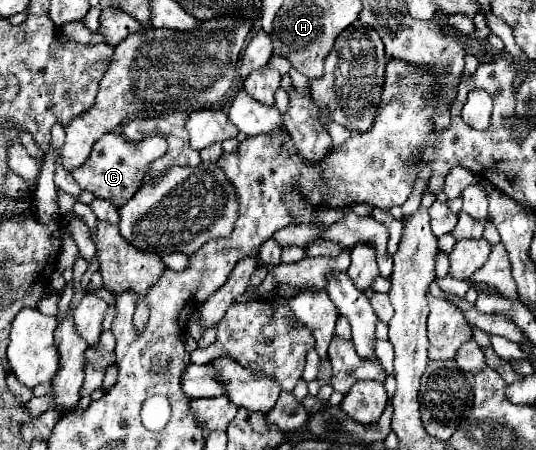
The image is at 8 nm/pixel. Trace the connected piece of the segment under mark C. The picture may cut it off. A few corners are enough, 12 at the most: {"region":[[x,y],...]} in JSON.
{"region":[[104,134],[70,174],[82,190],[122,208],[150,162],[160,134],[130,144]]}

